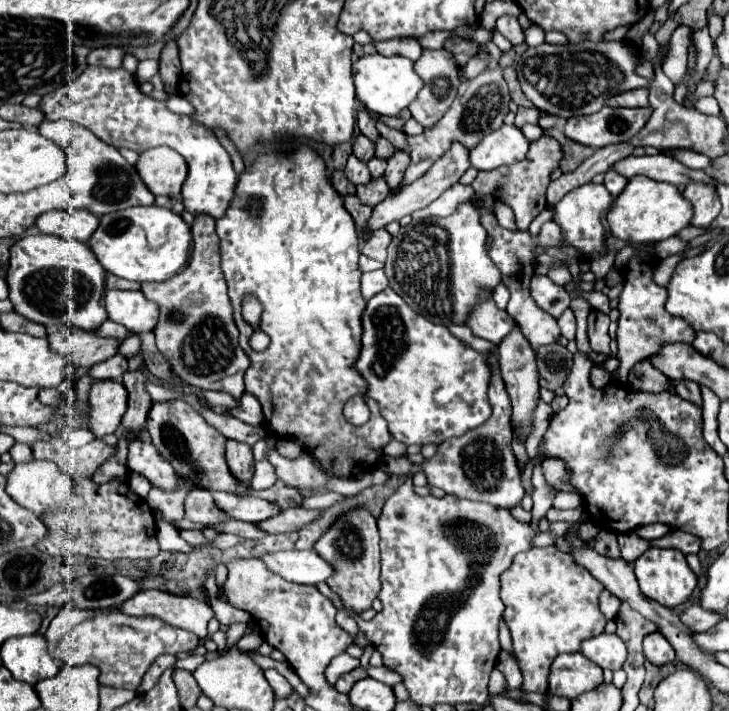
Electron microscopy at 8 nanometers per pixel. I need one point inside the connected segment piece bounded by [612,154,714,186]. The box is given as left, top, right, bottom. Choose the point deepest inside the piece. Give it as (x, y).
(659, 167)

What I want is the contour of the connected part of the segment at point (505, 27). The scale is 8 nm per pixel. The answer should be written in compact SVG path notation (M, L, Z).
M500 16L496 20L496 30L502 36L506 36L514 46L518 46L518 44L524 42L524 34L522 34L522 28L520 28L516 16Z

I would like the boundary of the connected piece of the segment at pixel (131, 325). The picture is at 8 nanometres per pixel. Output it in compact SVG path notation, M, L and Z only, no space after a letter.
M106 290L104 306L108 318L126 326L130 332L150 332L158 320L158 308L144 298L142 292L132 290Z

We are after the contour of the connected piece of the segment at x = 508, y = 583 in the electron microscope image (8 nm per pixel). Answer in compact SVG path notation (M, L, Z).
M532 548L528 552L522 552L514 558L512 566L500 576L502 580L500 596L506 606L504 622L510 628L510 636L514 642L514 656L524 676L522 690L538 692L538 694L548 692L548 672L550 672L552 660L558 654L580 650L580 644L586 638L602 634L606 626L606 616L598 608L598 596L604 590L604 586L594 576L590 576L586 568L578 566L572 554L564 554L560 550L550 550L546 556L544 554L546 554L546 548Z

